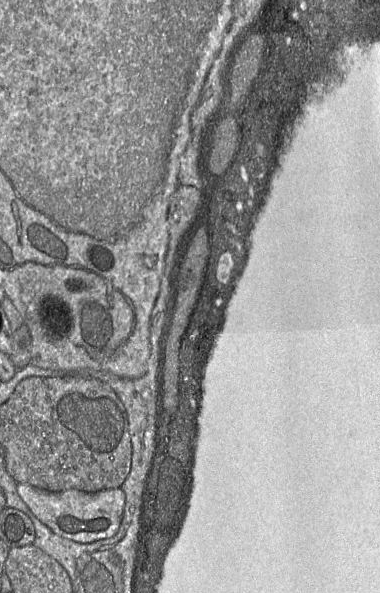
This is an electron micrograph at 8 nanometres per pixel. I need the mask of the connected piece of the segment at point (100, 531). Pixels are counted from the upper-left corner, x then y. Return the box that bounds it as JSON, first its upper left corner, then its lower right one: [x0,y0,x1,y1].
[17,483,125,544]

